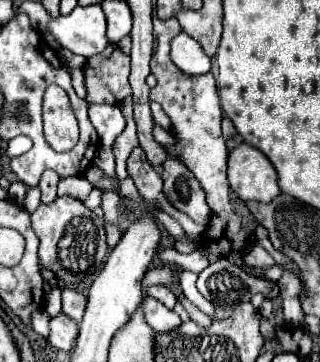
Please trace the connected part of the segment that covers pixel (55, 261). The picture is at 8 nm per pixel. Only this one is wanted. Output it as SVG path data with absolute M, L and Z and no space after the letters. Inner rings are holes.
M61 196L51 204L41 204L31 214L31 226L41 240L39 264L55 272L55 276L63 282L77 284L101 270L109 252L109 246L105 242L103 220L97 218L81 200Z

